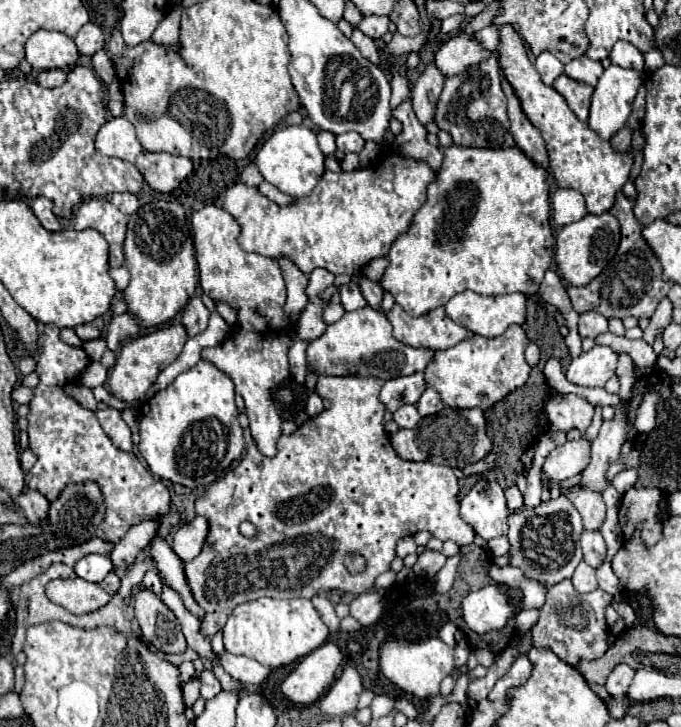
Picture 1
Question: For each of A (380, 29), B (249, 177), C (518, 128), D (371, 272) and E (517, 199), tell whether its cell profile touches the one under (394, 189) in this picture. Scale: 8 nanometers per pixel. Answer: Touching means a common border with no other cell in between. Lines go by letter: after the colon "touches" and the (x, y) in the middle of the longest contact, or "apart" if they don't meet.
A: apart
B: touches (247, 184)
C: apart
D: touches (372, 259)
E: touches (415, 214)

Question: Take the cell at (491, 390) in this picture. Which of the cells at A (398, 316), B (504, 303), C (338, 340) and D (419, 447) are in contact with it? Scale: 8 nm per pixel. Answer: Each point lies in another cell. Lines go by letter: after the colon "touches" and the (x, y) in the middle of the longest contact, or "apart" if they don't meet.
A: touches (456, 343)
B: touches (499, 334)
C: touches (430, 362)
D: touches (465, 408)

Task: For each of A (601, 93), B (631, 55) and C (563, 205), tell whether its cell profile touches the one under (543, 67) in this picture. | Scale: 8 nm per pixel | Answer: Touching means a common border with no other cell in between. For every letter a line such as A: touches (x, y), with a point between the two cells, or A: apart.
A: apart
B: apart
C: apart

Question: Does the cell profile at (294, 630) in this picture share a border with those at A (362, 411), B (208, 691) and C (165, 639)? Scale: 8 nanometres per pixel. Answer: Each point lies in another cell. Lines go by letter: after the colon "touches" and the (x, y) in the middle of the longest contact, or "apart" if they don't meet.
A: touches (259, 598)
B: apart
C: apart

